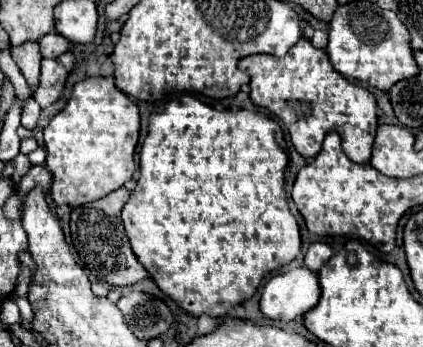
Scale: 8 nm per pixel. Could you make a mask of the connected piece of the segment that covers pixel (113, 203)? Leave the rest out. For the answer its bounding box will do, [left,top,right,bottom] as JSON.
[70,188,148,286]

